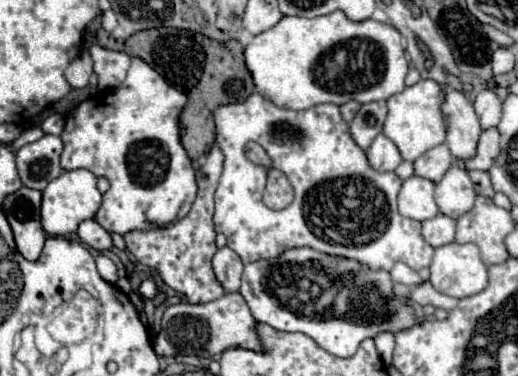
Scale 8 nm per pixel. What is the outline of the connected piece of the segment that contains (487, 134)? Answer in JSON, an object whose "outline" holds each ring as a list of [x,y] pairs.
{"outline":[[[485,129],[481,133],[479,139],[479,147],[477,147],[477,155],[465,161],[467,169],[481,169],[481,171],[489,171],[491,165],[495,163],[499,155],[499,131],[497,129]]]}

